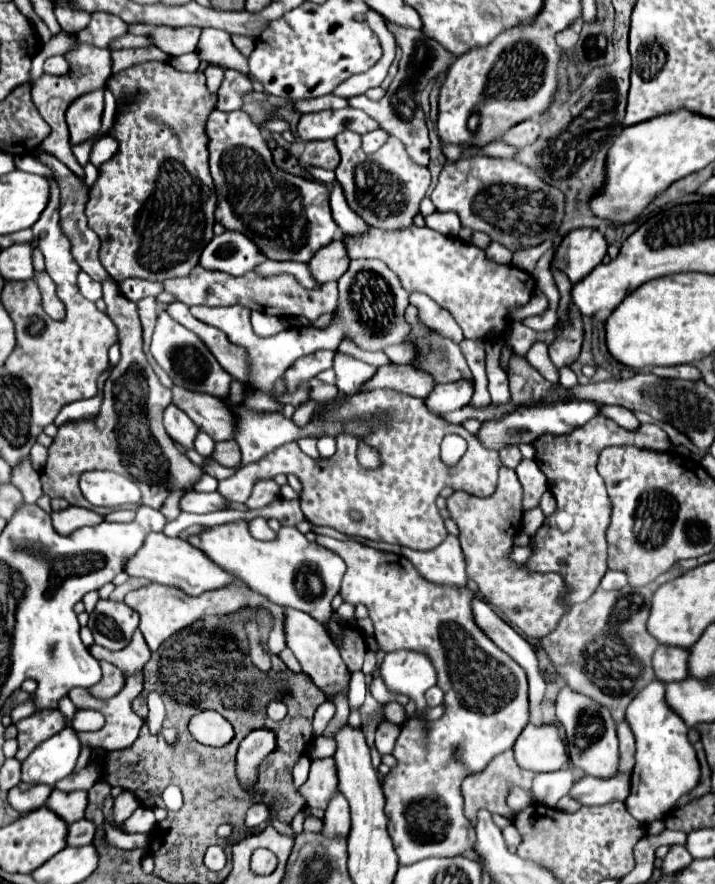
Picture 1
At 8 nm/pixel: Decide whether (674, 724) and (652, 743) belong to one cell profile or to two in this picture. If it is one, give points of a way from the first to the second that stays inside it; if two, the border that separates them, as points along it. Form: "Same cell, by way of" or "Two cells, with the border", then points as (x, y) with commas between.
Same cell, by way of (672, 724)

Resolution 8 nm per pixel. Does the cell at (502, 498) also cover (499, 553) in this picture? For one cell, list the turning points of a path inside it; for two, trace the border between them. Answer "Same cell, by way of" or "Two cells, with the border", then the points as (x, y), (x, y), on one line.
Same cell, by way of (484, 528)

